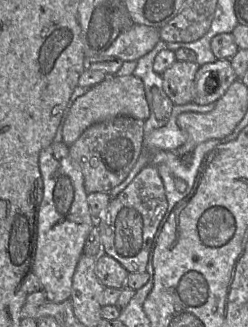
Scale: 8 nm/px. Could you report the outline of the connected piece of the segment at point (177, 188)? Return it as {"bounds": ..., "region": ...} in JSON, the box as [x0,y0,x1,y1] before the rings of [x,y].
{"bounds":[157,139,219,211],"region":[[[219,139],[204,142],[196,151],[191,167],[186,163],[175,163],[175,166],[166,163],[157,165],[157,170],[163,181],[169,211],[182,200],[192,189],[201,163],[207,154],[214,149]]]}

